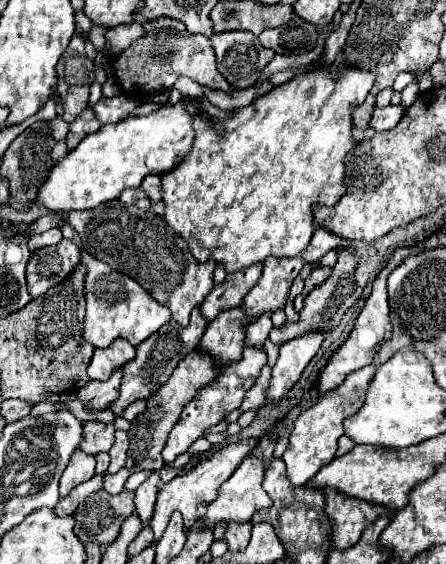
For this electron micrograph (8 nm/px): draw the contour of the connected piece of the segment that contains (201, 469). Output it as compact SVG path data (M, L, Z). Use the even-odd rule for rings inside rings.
M248 438L248 440L238 440L238 442L230 442L224 448L212 450L210 456L202 456L198 458L198 462L182 476L176 476L174 480L170 480L168 484L164 484L164 488L158 492L158 500L156 500L156 510L152 520L148 522L148 526L154 530L156 540L162 536L162 532L166 530L170 516L174 510L180 510L184 516L184 524L186 528L190 528L190 524L194 524L194 520L198 518L198 512L202 512L202 508L206 508L206 504L210 500L214 500L220 484L224 480L228 480L228 476L234 472L234 468L238 468L238 464L242 462L242 458L246 458L248 454L252 454L258 446L260 446L262 438Z

